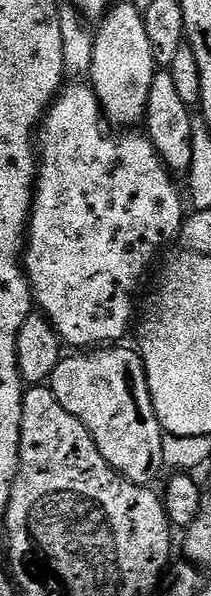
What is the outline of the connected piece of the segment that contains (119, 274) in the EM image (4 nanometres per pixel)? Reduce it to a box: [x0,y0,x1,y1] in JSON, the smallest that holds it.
[22,84,186,352]

